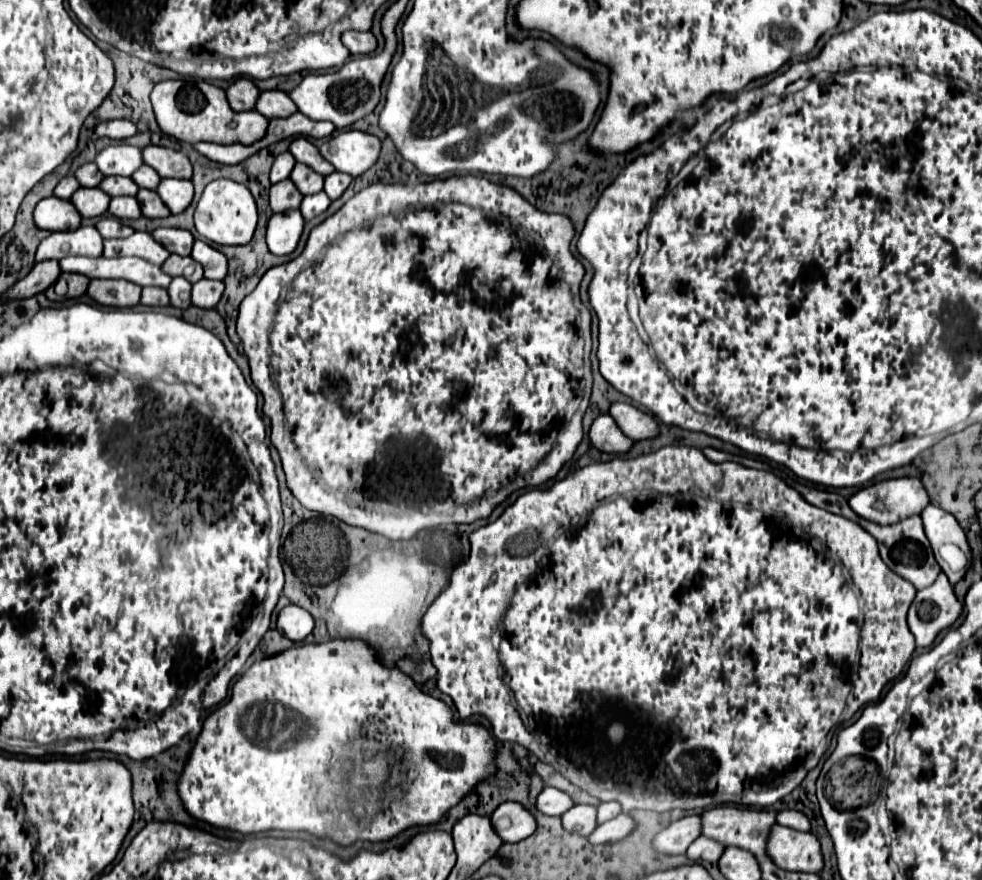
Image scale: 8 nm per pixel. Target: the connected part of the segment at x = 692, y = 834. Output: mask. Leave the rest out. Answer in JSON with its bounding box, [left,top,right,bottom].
[653,815,701,855]

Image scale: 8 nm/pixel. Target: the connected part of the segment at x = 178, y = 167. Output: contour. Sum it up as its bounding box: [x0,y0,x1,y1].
[143,145,193,179]

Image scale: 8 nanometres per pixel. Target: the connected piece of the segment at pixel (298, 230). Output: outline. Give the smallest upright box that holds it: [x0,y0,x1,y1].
[267,209,303,255]

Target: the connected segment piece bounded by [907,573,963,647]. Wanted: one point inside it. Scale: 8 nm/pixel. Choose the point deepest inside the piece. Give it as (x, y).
(935, 608)

